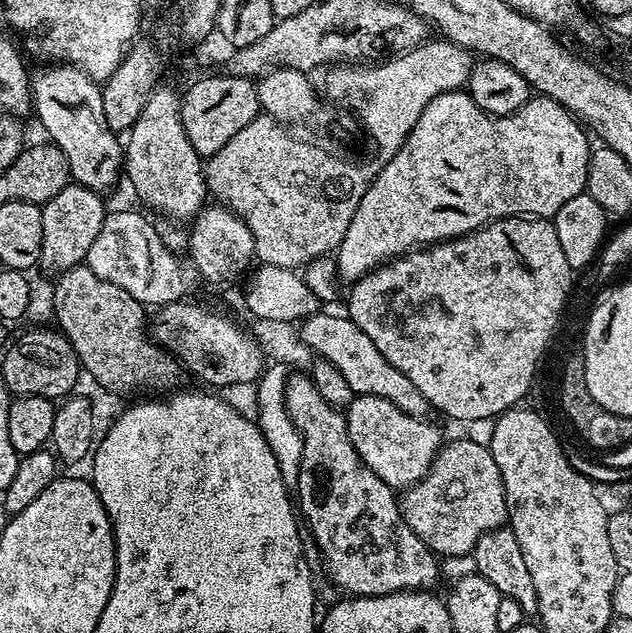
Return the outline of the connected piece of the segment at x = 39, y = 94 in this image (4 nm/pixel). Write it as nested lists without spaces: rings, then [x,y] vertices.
[[[48,64],[40,75],[31,79],[32,104],[34,118],[40,121],[40,126],[49,134],[51,141],[66,156],[68,173],[71,181],[77,186],[85,186],[97,192],[105,192],[122,178],[122,163],[124,151],[117,131],[111,130],[106,124],[106,116],[102,112],[102,89],[84,70],[71,64]]]

